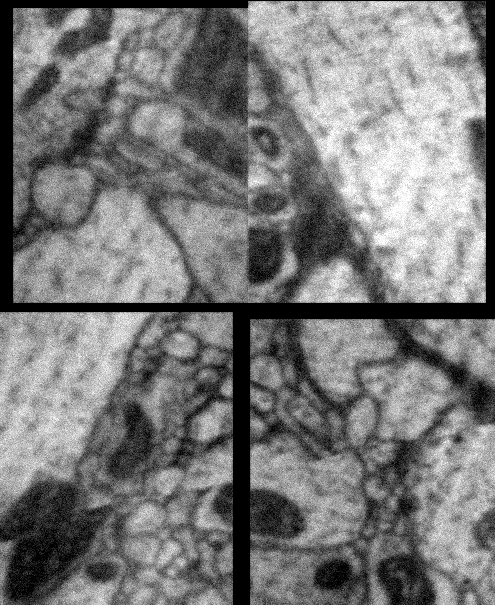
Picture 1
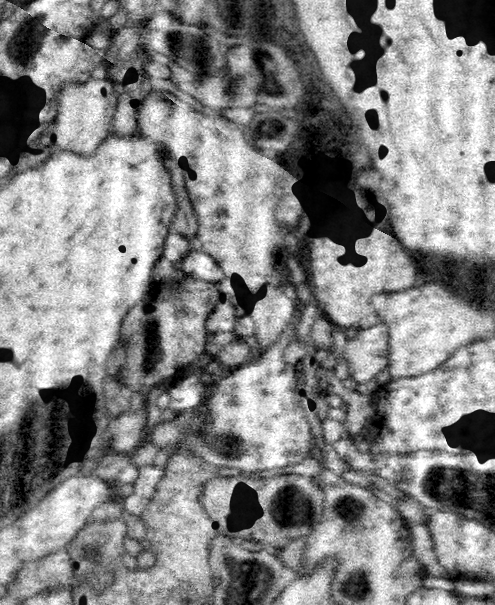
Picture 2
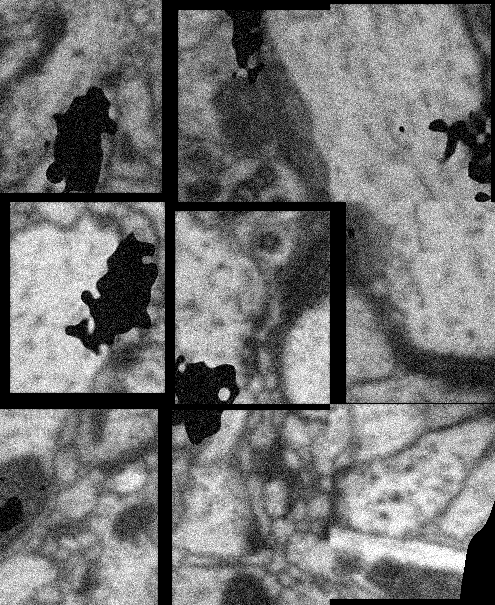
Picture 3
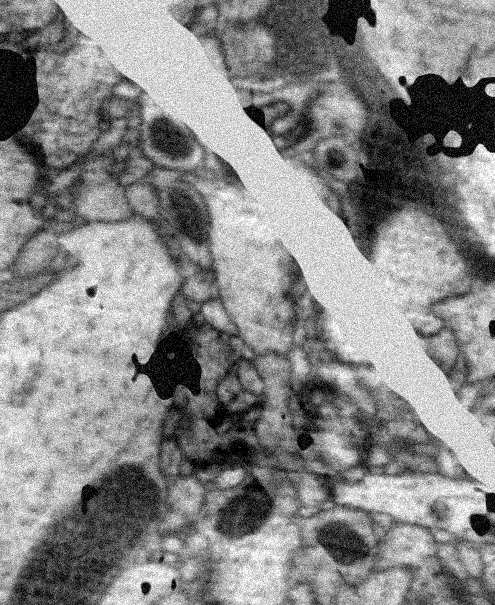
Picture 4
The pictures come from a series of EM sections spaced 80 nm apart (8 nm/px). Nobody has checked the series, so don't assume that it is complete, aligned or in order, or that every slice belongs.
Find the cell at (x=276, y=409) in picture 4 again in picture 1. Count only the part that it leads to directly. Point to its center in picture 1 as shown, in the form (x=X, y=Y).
(x=265, y=370)

